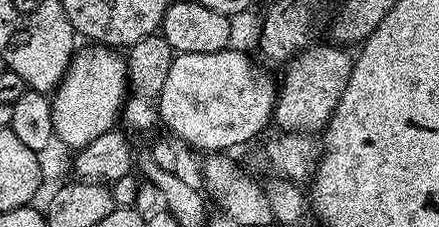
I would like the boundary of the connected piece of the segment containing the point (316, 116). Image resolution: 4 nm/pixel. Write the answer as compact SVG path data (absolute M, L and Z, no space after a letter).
M327 43L328 45L316 44L311 44L307 49L300 50L285 64L284 79L280 81L272 120L274 125L277 124L281 128L281 132L310 135L315 133L316 130L319 132L322 128L325 128L341 101L347 83L350 81L350 72L353 70L353 56L345 48L332 43Z

